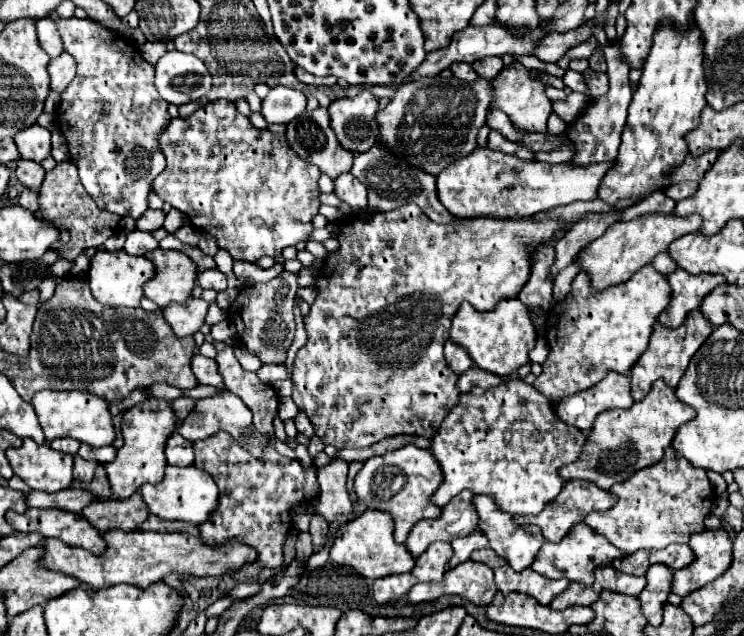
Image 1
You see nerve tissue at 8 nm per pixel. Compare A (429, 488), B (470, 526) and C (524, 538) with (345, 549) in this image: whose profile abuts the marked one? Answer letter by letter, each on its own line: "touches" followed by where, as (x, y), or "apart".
A: touches (392, 522)
B: touches (409, 551)
C: apart

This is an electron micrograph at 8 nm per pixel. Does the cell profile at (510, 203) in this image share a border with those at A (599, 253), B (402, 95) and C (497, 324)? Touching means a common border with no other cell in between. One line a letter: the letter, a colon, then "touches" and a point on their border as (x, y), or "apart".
A: apart
B: touches (457, 160)
C: apart

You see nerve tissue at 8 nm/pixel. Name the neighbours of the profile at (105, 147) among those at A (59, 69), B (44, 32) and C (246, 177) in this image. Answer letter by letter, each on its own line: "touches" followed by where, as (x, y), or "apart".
A: touches (75, 69)
B: touches (57, 31)
C: touches (162, 152)

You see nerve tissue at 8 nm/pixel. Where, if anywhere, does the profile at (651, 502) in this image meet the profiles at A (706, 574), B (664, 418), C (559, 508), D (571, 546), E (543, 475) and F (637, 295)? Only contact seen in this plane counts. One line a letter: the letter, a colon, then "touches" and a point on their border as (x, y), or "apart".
A: touches (694, 534)
B: touches (641, 469)
C: touches (604, 509)
D: touches (603, 537)
E: apart
F: apart

